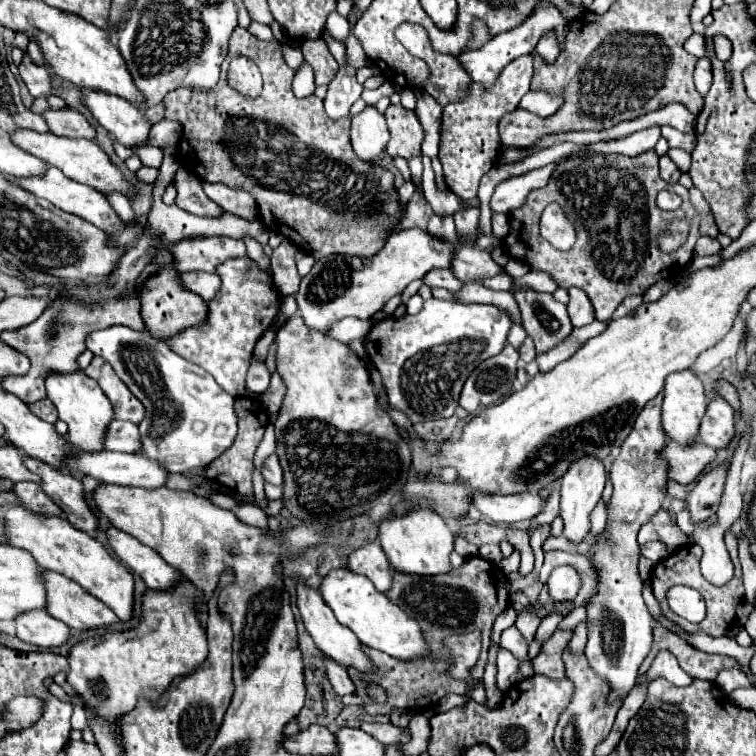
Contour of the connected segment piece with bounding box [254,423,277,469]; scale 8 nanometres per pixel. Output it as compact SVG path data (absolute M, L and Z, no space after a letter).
M269 423L266 426L264 436L255 452L254 465L258 469L261 469L265 459L271 454L274 454L276 452L276 448L274 424Z

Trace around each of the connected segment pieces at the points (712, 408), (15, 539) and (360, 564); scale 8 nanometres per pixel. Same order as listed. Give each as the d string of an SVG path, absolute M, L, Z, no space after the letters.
M721 398L707 402L707 412L699 426L699 438L711 448L725 448L735 432L735 410Z
M13 506L5 510L3 524L5 524L5 538L11 546L27 550L41 568L59 572L65 578L81 584L95 598L103 600L121 620L131 618L135 578L125 564L115 560L103 548L101 542L91 538L87 532L77 530L65 518L49 516L49 514L35 514L23 506Z
M367 542L353 550L347 558L347 568L357 574L365 574L379 592L391 588L391 566L377 542Z

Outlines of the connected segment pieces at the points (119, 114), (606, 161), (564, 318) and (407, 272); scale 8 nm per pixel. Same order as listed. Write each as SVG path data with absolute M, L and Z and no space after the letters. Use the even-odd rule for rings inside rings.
M87 88L81 92L83 104L119 144L135 148L137 144L147 142L151 124L147 122L147 116L137 110L135 104L115 94L105 94L101 90Z
M647 150L641 156L623 156L623 154L583 154L583 156L569 156L565 158L555 172L549 178L549 184L545 188L535 188L527 194L527 202L509 212L509 234L505 236L505 250L517 258L523 260L533 272L547 272L561 288L571 288L577 286L581 290L587 292L587 296L593 302L595 308L595 316L597 320L607 320L611 318L611 314L615 312L615 308L621 304L623 298L631 296L631 294L643 294L651 284L655 284L659 278L667 278L667 280L677 280L679 272L683 274L685 266L691 262L693 258L693 248L695 242L699 238L699 216L695 212L695 208L689 202L689 194L687 188L681 184L669 184L661 178L659 174L659 156L655 154L655 150ZM661 188L669 188L673 192L677 192L683 198L683 204L679 210L675 212L665 212L657 206L655 196ZM557 202L565 216L569 218L569 222L575 228L577 234L577 242L571 250L561 252L555 250L553 246L549 246L547 242L539 242L541 234L539 234L539 218L541 212L545 210L547 204ZM691 218L691 228L689 228L689 236L685 240L685 244L681 244L679 250L675 252L661 252L657 238L667 230L667 224L671 220L685 220ZM517 240L525 246L525 250L517 250Z
M515 292L513 296L521 310L523 328L533 338L537 354L549 352L573 332L567 306L555 302L551 294Z
M419 228L391 234L387 244L371 258L329 254L317 260L311 272L301 278L299 292L295 294L299 314L305 324L317 332L327 332L335 322L347 316L369 320L389 298L401 294L409 282L423 278L433 268L449 268L451 256L453 246L449 242L441 242Z

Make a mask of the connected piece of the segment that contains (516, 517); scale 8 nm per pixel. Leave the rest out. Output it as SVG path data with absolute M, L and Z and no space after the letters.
M477 492L473 496L473 506L493 522L513 524L539 514L543 508L543 500L529 492L521 492L521 494Z

